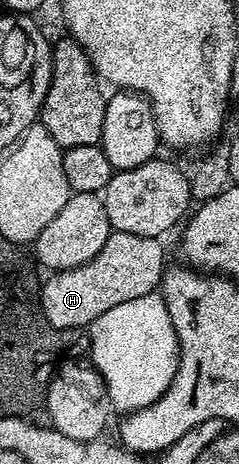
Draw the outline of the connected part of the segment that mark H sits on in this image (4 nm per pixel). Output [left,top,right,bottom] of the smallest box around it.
[41,231,163,328]

